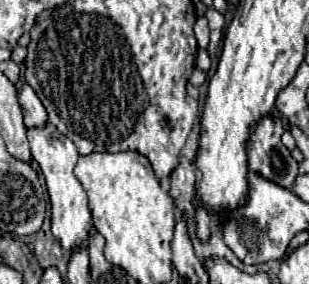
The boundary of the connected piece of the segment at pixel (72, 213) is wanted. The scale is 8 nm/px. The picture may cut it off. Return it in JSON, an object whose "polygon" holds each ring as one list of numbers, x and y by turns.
{"polygon":[[50,123,44,129,28,129,28,141,32,149,34,161,40,165,40,171,46,179,46,189,50,195,52,203,52,215,50,215,50,225,52,225,52,237,62,245,62,249,70,255,78,251,78,247,86,247,90,239,90,209,88,209,88,195,82,189,80,181,74,177,74,167,78,161,78,149,74,143,60,135,56,127]]}

